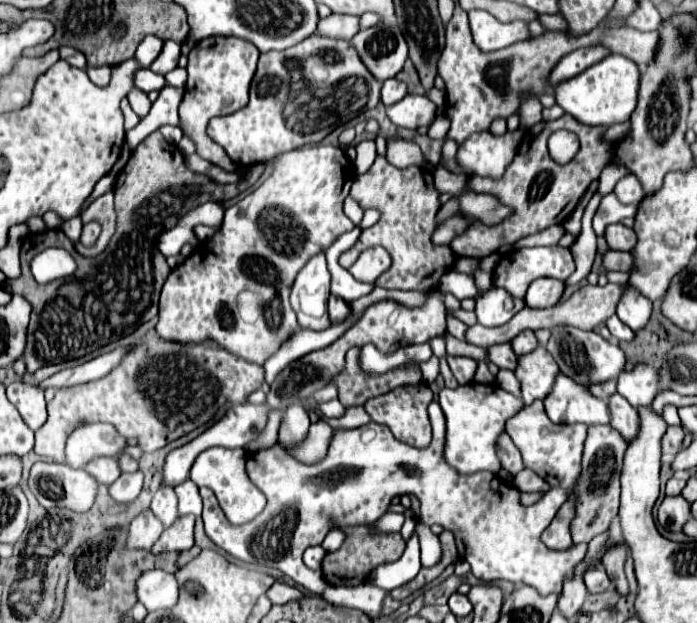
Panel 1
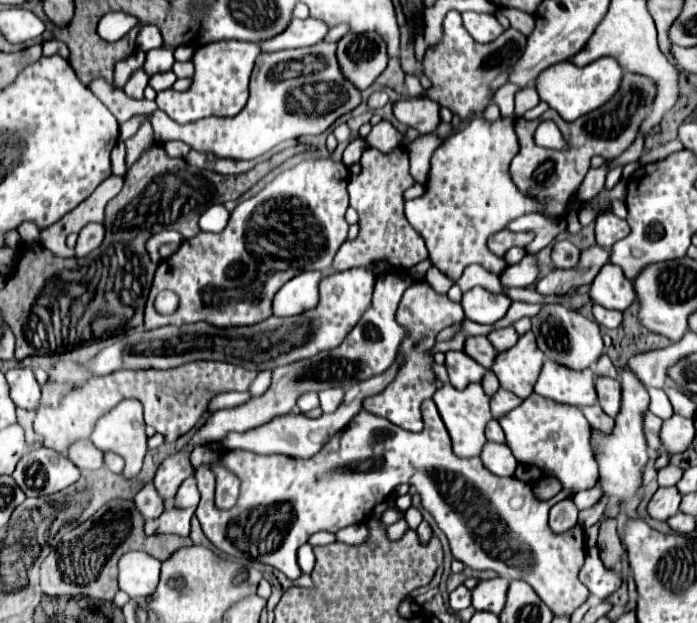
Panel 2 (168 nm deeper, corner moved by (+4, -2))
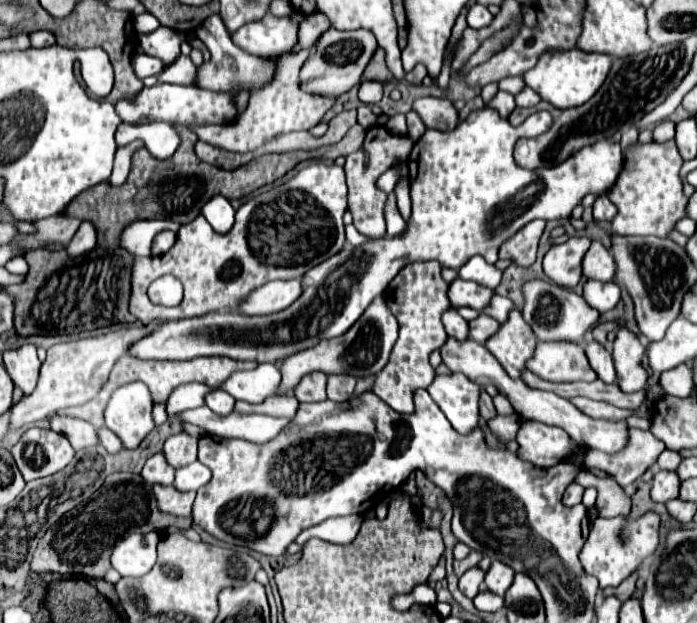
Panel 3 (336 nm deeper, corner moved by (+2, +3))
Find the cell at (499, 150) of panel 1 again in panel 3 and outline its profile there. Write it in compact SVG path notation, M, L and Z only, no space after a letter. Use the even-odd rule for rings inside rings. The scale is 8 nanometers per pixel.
M482 108L478 112L472 112L466 120L462 120L454 130L450 132L438 132L438 130L426 130L420 140L416 142L416 146L412 148L412 154L408 156L408 178L410 178L410 198L412 198L412 212L410 212L410 220L406 222L406 230L400 234L400 236L384 236L384 238L368 238L364 244L360 244L358 248L352 248L350 244L346 244L340 252L336 252L332 258L326 258L326 262L320 262L318 266L314 266L312 270L308 270L308 274L300 276L300 282L302 282L302 296L288 308L284 308L282 312L276 312L276 314L270 314L270 316L240 316L240 314L226 314L226 312L210 312L210 314L204 314L204 316L198 316L198 318L188 318L188 320L172 320L172 322L166 322L162 328L158 328L156 332L152 332L150 336L138 340L132 348L130 348L130 354L132 356L138 356L138 358L158 358L158 360L192 360L192 358L198 358L198 356L228 356L228 358L234 358L234 360L254 360L254 362L276 362L276 360L284 360L300 350L306 350L306 348L312 348L316 346L322 338L336 338L336 336L342 336L362 314L364 310L370 306L370 302L380 296L386 286L392 282L392 278L406 266L406 264L412 264L412 262L422 262L422 260L438 260L442 266L446 268L454 268L458 270L460 266L464 266L472 256L480 254L488 264L494 264L498 260L498 250L502 246L502 242L506 242L508 238L512 238L522 226L526 226L528 222L536 220L536 218L544 218L544 220L556 220L556 218L568 218L572 214L572 210L580 204L580 200L586 196L586 194L602 194L606 192L614 182L616 182L616 176L620 172L620 166L622 166L622 148L618 142L612 142L612 140L600 140L600 142L594 142L592 146L584 146L584 150L578 150L576 154L572 154L572 158L566 158L560 166L554 166L554 168L540 168L540 174L536 170L524 170L520 166L516 166L514 158L512 158L512 150L514 150L514 144L516 144L516 138L518 138L518 130L514 126L510 126L504 118L500 118L500 114L494 110L494 108Z

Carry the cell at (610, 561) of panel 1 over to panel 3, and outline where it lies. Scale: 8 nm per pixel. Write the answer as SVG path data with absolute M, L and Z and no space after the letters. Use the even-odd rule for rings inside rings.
M582 470L576 478L582 486L594 486L598 490L596 506L600 510L600 516L614 518L614 516L628 516L630 514L630 496L622 490L622 486L612 478L598 478L586 470Z

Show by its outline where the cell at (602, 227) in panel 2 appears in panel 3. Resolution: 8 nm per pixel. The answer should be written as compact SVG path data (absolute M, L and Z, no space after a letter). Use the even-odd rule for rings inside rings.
M598 196L592 208L594 208L594 218L600 218L600 220L612 220L616 214L616 206L606 196Z

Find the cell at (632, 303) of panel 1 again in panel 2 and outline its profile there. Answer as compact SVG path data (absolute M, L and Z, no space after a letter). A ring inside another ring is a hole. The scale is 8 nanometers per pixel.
M608 263L602 267L602 271L596 275L590 287L590 295L594 303L614 309L614 311L626 311L636 301L636 291L632 281L628 281L622 275L622 269Z

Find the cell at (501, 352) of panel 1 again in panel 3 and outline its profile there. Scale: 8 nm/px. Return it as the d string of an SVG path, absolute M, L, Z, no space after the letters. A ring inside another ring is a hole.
M456 308L446 310L442 314L442 322L444 322L444 330L448 336L456 338L456 340L466 340L468 338L468 322L458 314Z

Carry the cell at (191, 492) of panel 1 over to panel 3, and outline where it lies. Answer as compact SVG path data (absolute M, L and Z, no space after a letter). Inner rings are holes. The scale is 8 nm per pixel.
M192 462L192 466L182 466L180 470L176 470L176 480L174 486L180 492L188 492L188 490L198 490L202 488L210 478L210 470L208 466L204 466L202 462Z

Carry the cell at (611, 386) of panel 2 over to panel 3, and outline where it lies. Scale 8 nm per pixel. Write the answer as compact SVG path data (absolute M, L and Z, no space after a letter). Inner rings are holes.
M588 340L584 344L584 350L586 350L590 366L594 368L598 378L604 380L604 382L614 382L616 380L616 372L614 372L614 362L612 362L610 352L596 340Z

